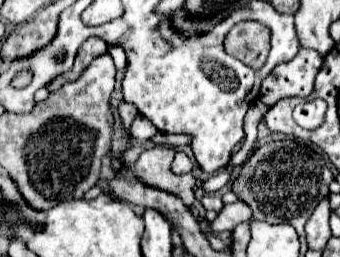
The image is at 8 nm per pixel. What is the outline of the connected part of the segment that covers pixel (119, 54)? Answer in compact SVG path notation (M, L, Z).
M108 45L108 53L112 56L117 70L123 70L127 65L125 52L121 46Z

